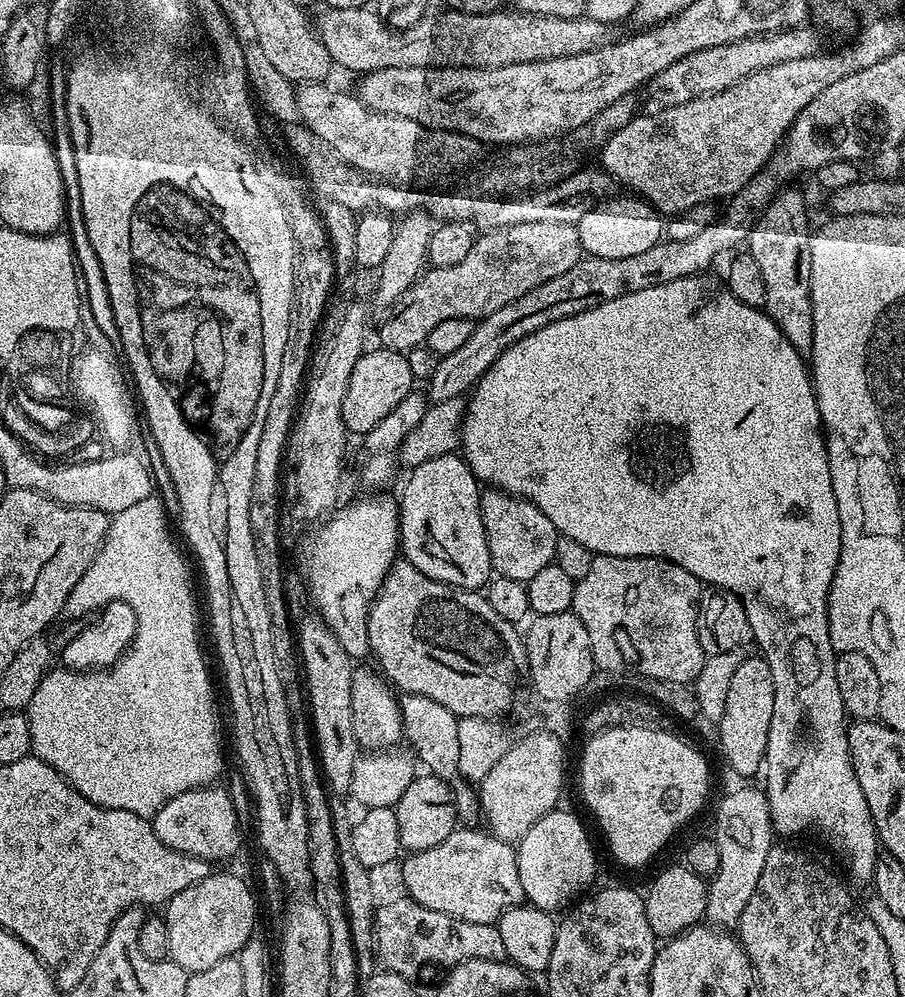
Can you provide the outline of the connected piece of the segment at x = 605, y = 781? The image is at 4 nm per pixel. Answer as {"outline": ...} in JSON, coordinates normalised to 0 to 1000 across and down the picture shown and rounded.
{"outline":[[[696,728],[695,730],[674,730],[656,738],[649,739],[650,747],[645,750],[645,755],[641,758],[641,794],[645,797],[645,802],[650,805],[652,813],[659,817],[659,822],[663,825],[663,830],[667,834],[667,839],[672,842],[672,851],[676,854],[676,859],[685,867],[691,867],[694,871],[707,871],[710,867],[716,867],[734,850],[738,847],[738,842],[755,828],[759,822],[765,822],[773,814],[773,809],[778,806],[778,801],[782,798],[782,766],[778,763],[778,758],[769,750],[764,750],[756,742],[750,742],[743,735],[743,732],[733,730],[706,730]]]}

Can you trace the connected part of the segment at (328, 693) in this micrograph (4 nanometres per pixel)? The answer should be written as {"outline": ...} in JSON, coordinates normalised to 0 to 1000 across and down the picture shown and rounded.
{"outline":[[[344,616],[329,630],[329,662],[334,667],[334,682],[338,687],[338,705],[343,729],[357,781],[368,795],[383,795],[391,768],[400,749],[392,742],[388,711],[388,684],[391,662],[378,650],[378,644],[360,628],[352,617]]]}

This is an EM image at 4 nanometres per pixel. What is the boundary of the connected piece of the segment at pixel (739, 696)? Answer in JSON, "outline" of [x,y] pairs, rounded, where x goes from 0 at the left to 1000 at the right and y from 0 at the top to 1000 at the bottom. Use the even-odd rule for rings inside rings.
{"outline":[[[839,656],[823,657],[811,672],[811,680],[807,680],[802,708],[793,724],[800,762],[815,777],[831,778],[841,773],[851,740],[851,720],[855,720],[855,680],[851,668]]]}

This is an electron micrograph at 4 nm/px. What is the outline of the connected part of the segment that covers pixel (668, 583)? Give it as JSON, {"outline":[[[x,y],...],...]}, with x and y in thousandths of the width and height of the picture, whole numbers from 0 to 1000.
{"outline":[[[655,557],[648,580],[636,583],[631,613],[636,615],[643,628],[648,628],[648,636],[652,636],[660,671],[685,674],[695,670],[703,678],[764,687],[780,661],[769,627],[776,603],[773,590],[776,583],[744,562],[729,562],[726,558]]]}

